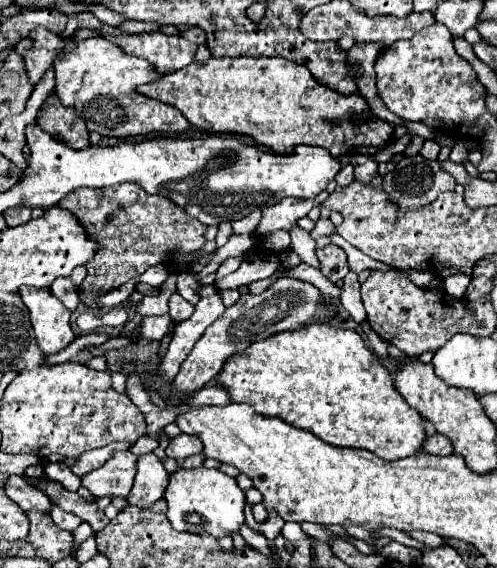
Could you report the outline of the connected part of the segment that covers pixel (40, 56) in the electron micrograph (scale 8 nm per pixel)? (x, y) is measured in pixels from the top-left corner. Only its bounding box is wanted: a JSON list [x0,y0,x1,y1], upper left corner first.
[16,27,76,85]

